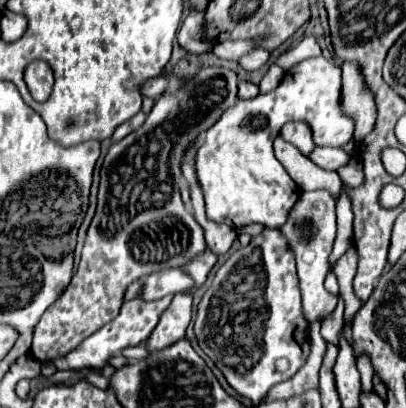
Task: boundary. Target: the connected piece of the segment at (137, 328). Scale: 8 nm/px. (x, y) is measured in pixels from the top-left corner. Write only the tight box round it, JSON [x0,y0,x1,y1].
[54,296,172,370]

